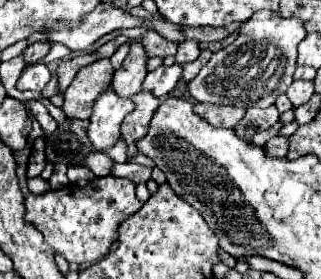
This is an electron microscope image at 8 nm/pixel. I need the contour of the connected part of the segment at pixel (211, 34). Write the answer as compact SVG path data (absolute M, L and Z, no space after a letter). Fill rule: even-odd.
M230 23L230 25L224 25L224 27L196 27L196 29L184 29L184 35L188 39L194 39L194 41L222 41L226 39L228 35L232 33L238 33L242 29L242 23Z

